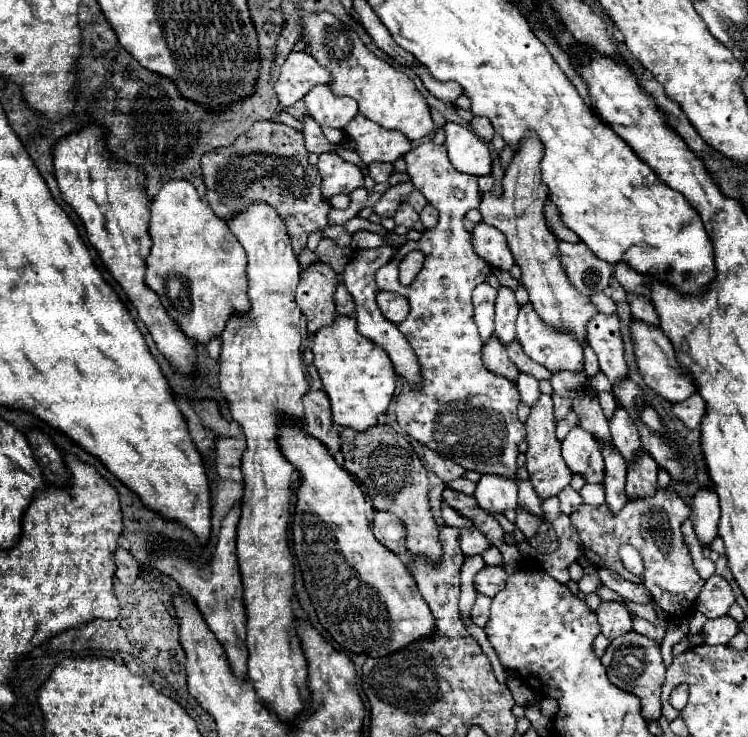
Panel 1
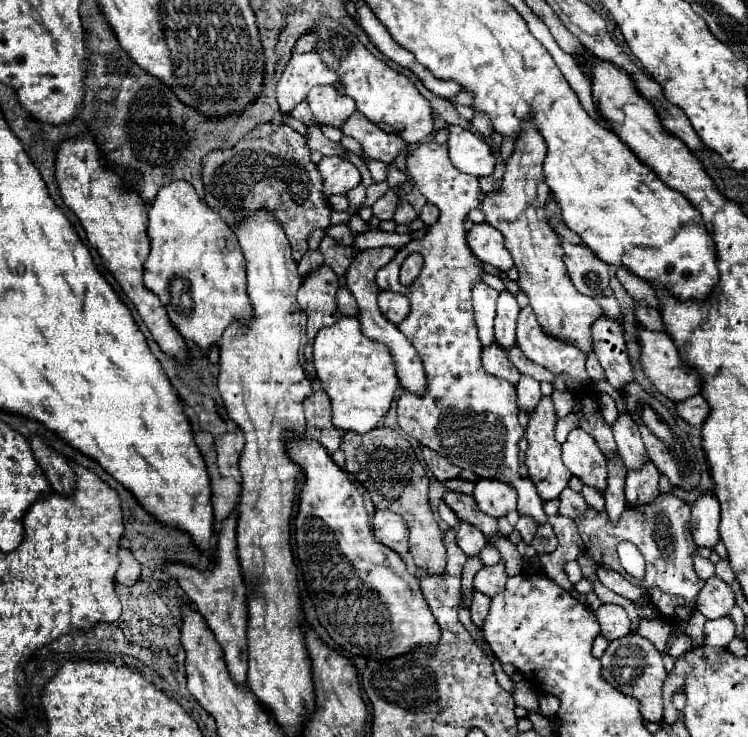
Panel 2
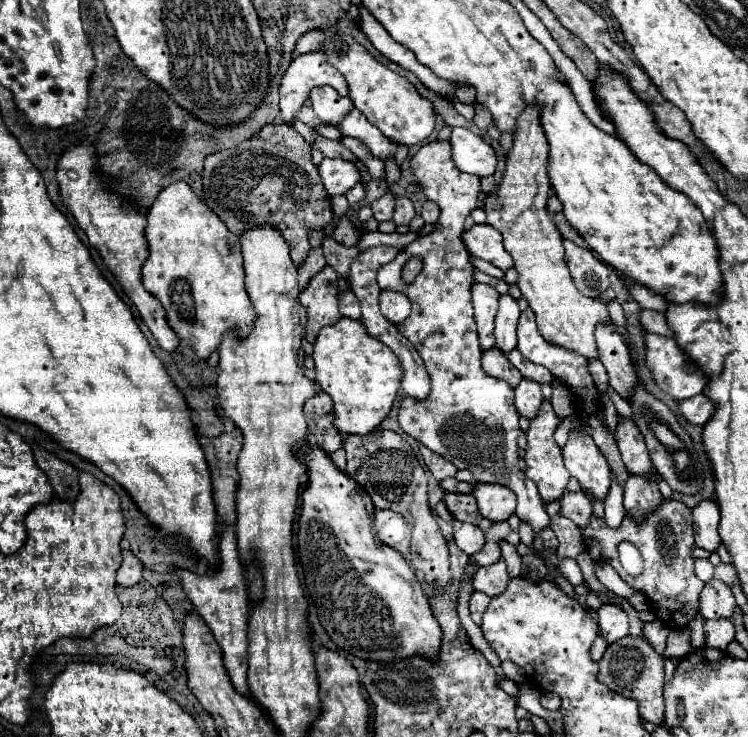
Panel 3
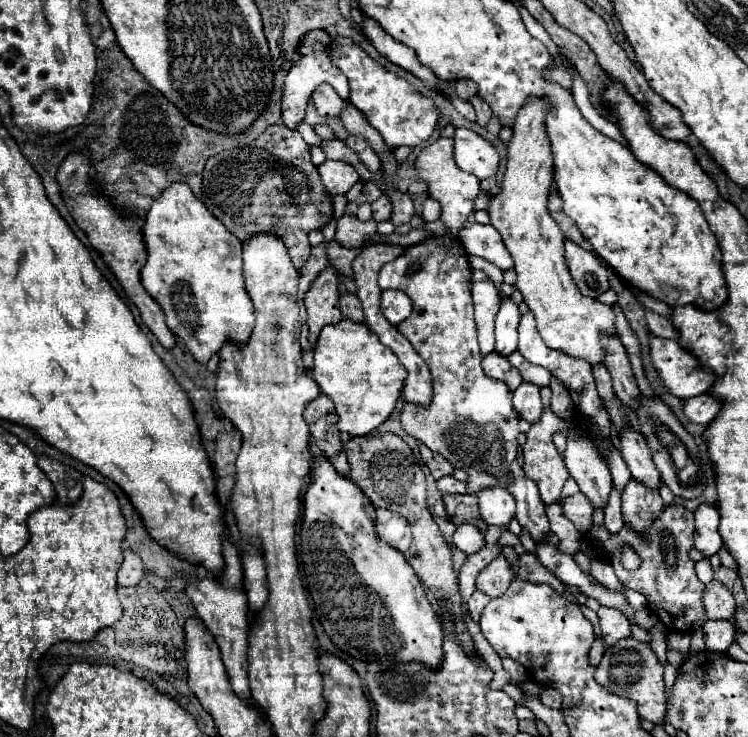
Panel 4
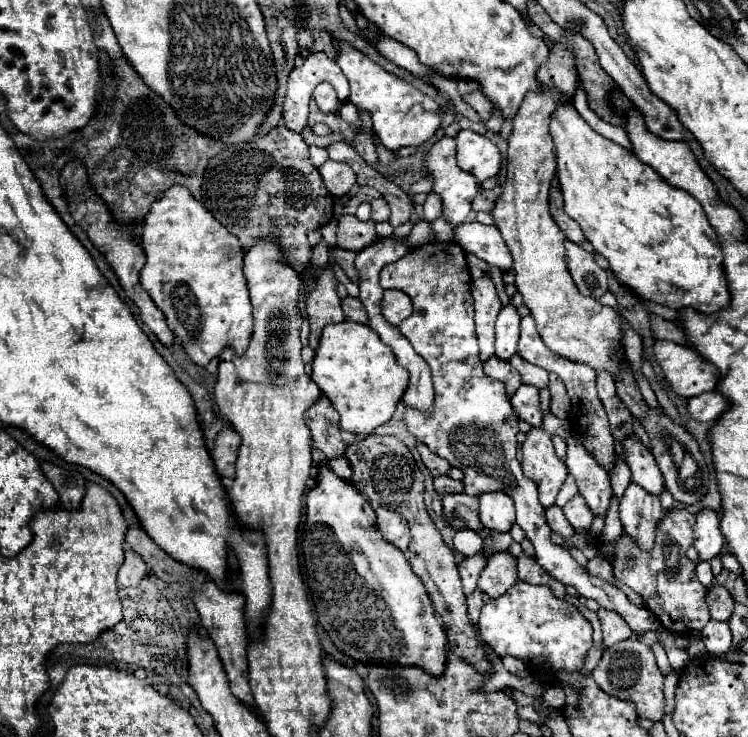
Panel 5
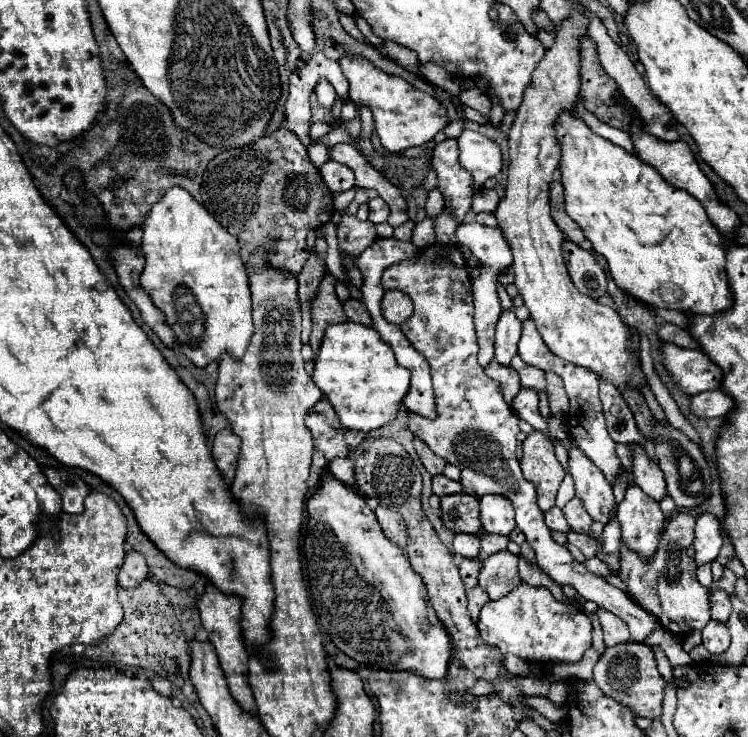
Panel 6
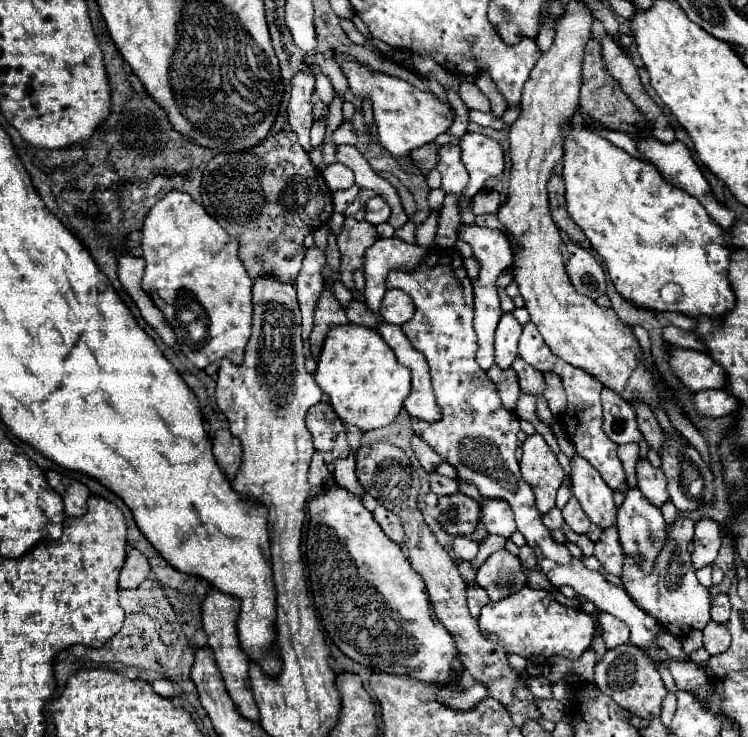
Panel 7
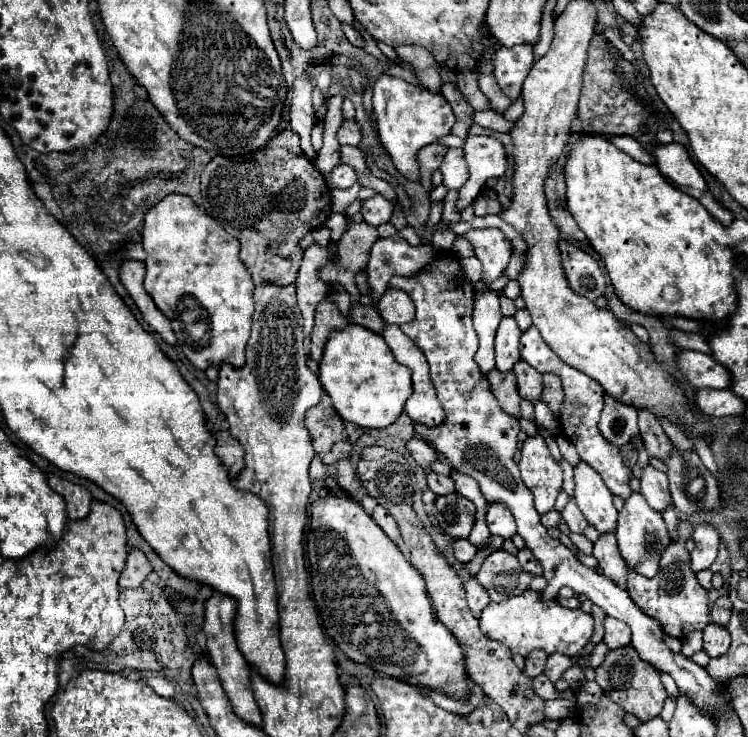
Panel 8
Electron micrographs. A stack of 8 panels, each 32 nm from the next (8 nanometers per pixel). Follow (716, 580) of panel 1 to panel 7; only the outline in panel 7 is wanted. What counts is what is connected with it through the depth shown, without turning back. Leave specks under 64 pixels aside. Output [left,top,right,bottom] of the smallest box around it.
[712,594,730,624]

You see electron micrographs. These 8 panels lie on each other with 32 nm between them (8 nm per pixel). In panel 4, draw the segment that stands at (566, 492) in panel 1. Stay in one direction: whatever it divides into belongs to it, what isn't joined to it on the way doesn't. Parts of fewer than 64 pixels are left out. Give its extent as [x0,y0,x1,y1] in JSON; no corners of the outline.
[562,494,592,534]

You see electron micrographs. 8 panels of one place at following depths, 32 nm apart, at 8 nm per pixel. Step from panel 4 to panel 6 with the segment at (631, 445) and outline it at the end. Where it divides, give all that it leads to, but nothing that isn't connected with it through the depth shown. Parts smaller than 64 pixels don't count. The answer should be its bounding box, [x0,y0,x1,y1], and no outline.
[634,444,666,502]

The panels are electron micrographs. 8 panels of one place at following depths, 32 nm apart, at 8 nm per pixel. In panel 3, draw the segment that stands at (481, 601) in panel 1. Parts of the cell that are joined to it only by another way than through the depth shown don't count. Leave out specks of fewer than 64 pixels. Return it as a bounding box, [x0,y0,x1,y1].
[470,592,490,624]

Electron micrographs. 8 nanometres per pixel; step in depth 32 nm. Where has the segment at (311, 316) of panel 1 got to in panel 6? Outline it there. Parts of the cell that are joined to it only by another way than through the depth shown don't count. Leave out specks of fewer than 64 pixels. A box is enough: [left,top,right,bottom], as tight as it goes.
[310,274,346,352]

